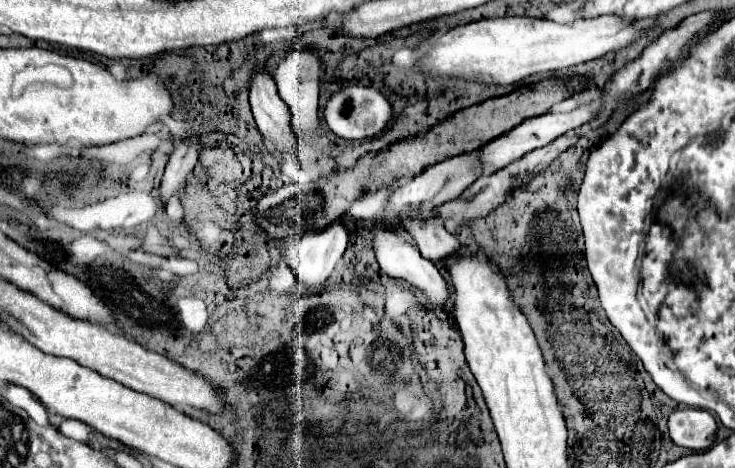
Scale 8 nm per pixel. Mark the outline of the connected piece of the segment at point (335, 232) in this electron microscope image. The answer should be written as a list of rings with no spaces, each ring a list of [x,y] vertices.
[[[337,221],[321,231],[305,231],[297,243],[289,245],[289,249],[285,253],[285,263],[305,289],[315,289],[321,285],[321,281],[325,283],[327,277],[331,275],[335,263],[341,259],[341,255],[347,249],[347,239],[349,239],[349,235],[347,235],[345,227]]]

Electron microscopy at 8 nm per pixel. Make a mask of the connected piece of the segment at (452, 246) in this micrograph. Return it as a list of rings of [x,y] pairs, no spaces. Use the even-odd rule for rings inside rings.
[[[439,219],[405,221],[409,235],[415,239],[421,255],[429,261],[441,261],[461,249],[461,243],[445,231]]]

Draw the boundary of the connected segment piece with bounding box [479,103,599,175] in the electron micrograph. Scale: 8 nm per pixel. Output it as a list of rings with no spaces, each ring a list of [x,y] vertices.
[[[591,103],[591,105],[583,105],[583,107],[577,107],[569,113],[559,113],[559,115],[551,115],[551,113],[545,113],[545,115],[539,115],[539,117],[531,117],[527,121],[523,121],[521,125],[513,127],[509,133],[493,139],[491,143],[483,145],[483,149],[479,149],[479,161],[483,163],[483,175],[489,175],[493,171],[501,171],[503,167],[507,167],[509,163],[521,159],[525,153],[533,151],[533,149],[539,149],[551,141],[555,141],[559,135],[567,133],[569,129],[575,129],[575,127],[581,127],[583,123],[591,121],[595,115],[599,113],[599,103]]]

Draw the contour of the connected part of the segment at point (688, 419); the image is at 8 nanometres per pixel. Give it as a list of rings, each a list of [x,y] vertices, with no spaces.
[[[677,409],[669,417],[671,439],[687,449],[705,451],[715,443],[717,421],[705,409]]]

